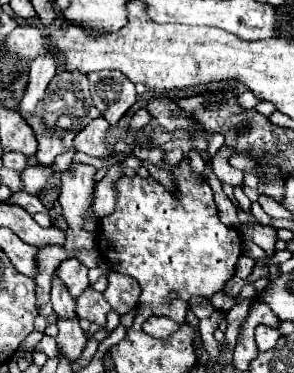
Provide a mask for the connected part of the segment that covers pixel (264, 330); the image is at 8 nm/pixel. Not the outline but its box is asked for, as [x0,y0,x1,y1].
[256,325,278,351]

